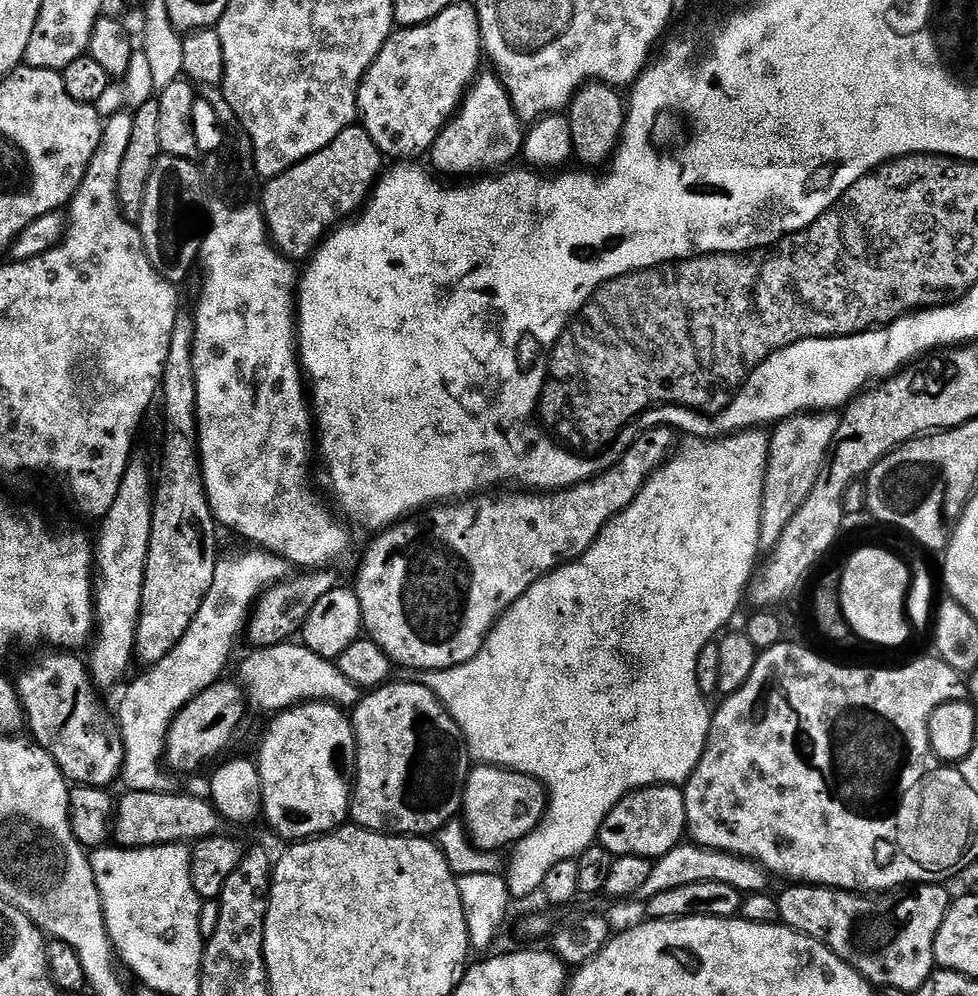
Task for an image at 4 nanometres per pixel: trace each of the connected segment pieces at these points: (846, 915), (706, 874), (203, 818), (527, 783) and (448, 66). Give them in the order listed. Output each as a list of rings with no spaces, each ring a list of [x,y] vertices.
[[[788,886],[784,893],[776,896],[776,914],[779,923],[801,932],[818,944],[825,944],[839,960],[848,964],[854,962],[853,970],[861,976],[868,973],[869,956],[864,956],[860,948],[852,948],[852,920],[856,916],[872,916],[882,914],[887,911],[892,919],[892,940],[888,940],[888,945],[892,947],[892,958],[898,956],[936,956],[934,954],[934,942],[936,935],[932,933],[932,928],[936,927],[936,920],[944,920],[940,917],[940,908],[946,912],[950,903],[950,896],[943,892],[940,886],[920,886],[909,896],[904,896],[901,900],[896,900],[892,905],[885,908],[884,904],[879,904],[879,899],[863,898],[858,894],[841,892],[834,888],[817,888],[815,886]]]
[[[681,842],[674,850],[670,850],[670,854],[656,857],[639,895],[647,898],[666,894],[666,890],[678,890],[678,886],[690,886],[694,882],[718,882],[735,888],[741,894],[751,894],[765,891],[769,887],[768,880],[770,881],[769,875],[752,860],[731,856],[726,852],[714,852],[690,842]]]
[[[131,792],[124,794],[118,806],[115,840],[121,847],[152,847],[156,844],[197,842],[219,833],[219,812],[207,799],[174,796],[172,792]]]
[[[476,766],[466,780],[467,776],[463,781],[462,821],[468,839],[480,850],[496,852],[504,847],[507,849],[542,823],[546,815],[546,789],[532,776],[491,766]]]
[[[453,2],[425,24],[393,31],[377,54],[376,61],[368,67],[367,74],[360,81],[360,91],[356,94],[359,123],[370,134],[381,157],[388,159],[389,156],[392,162],[404,162],[415,157],[412,156],[415,152],[427,153],[445,124],[459,109],[470,85],[475,81],[481,67],[480,60],[482,61],[480,27],[475,7],[471,3]]]

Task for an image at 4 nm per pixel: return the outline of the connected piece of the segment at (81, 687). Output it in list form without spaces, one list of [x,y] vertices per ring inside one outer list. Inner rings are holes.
[[[60,650],[53,651],[51,654],[53,656],[48,656],[45,660],[34,661],[33,664],[21,674],[20,680],[17,679],[15,681],[16,692],[20,695],[20,704],[24,708],[24,719],[26,721],[27,731],[32,731],[32,733],[30,733],[31,739],[39,744],[40,747],[45,748],[54,758],[54,762],[64,774],[65,780],[71,782],[73,785],[83,786],[85,788],[107,789],[107,784],[112,784],[114,782],[116,784],[117,781],[121,779],[121,768],[124,764],[124,740],[120,737],[117,725],[113,723],[111,719],[108,721],[107,716],[100,706],[99,700],[96,698],[98,692],[93,685],[89,665],[85,663],[85,661],[83,664],[83,662],[76,657],[79,655],[76,654],[65,654]]]

